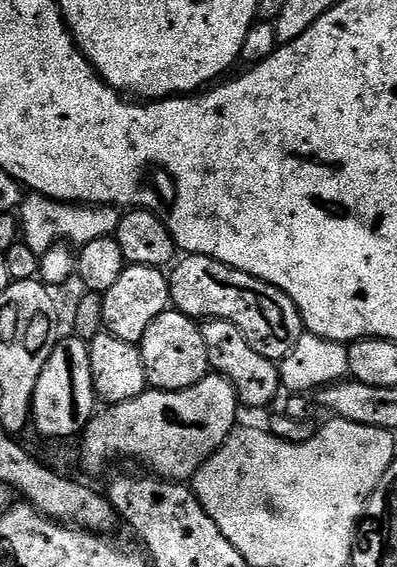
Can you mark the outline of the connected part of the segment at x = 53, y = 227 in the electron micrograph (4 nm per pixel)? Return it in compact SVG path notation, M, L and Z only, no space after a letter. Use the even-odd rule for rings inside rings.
M32 192L22 199L19 207L22 241L40 257L58 243L66 242L68 245L80 248L89 242L96 241L97 238L114 235L117 226L120 225L121 216L122 211L116 208L115 205L67 204L63 201L49 199L47 196Z

